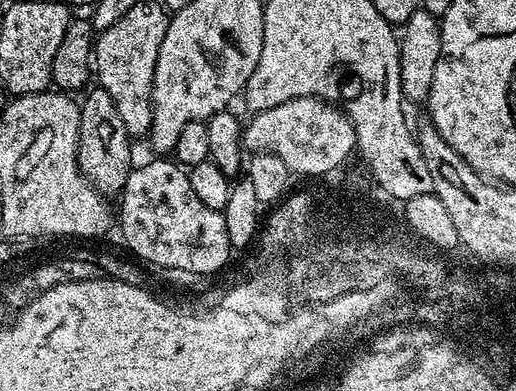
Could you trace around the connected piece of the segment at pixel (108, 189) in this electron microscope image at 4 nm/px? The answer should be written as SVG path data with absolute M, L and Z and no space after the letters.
M92 88L87 90L88 98L79 102L80 126L78 127L76 158L82 176L96 190L104 194L105 198L112 199L123 193L126 179L132 174L134 141L126 131L126 123L122 123L122 115L118 115L118 107L114 107L114 99L110 99L105 89Z

